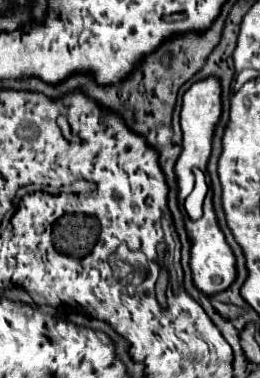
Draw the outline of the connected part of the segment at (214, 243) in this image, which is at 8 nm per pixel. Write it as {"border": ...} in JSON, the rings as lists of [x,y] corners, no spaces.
{"border":[[[207,196],[205,204],[203,204],[203,216],[199,220],[191,220],[187,216],[185,224],[187,224],[187,232],[189,232],[189,240],[191,240],[191,270],[193,270],[195,286],[199,290],[203,290],[205,294],[217,294],[217,292],[227,290],[237,278],[235,256],[217,224],[217,216],[211,206],[211,196]]]}

